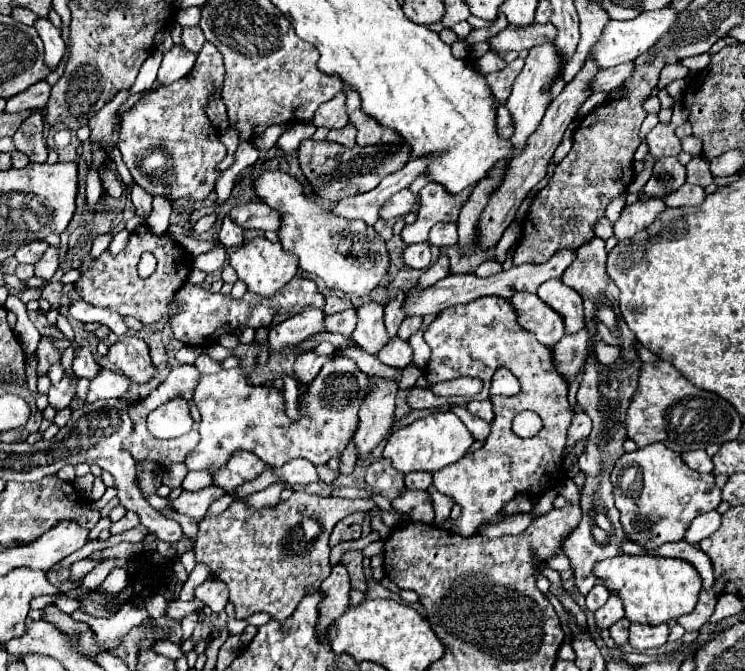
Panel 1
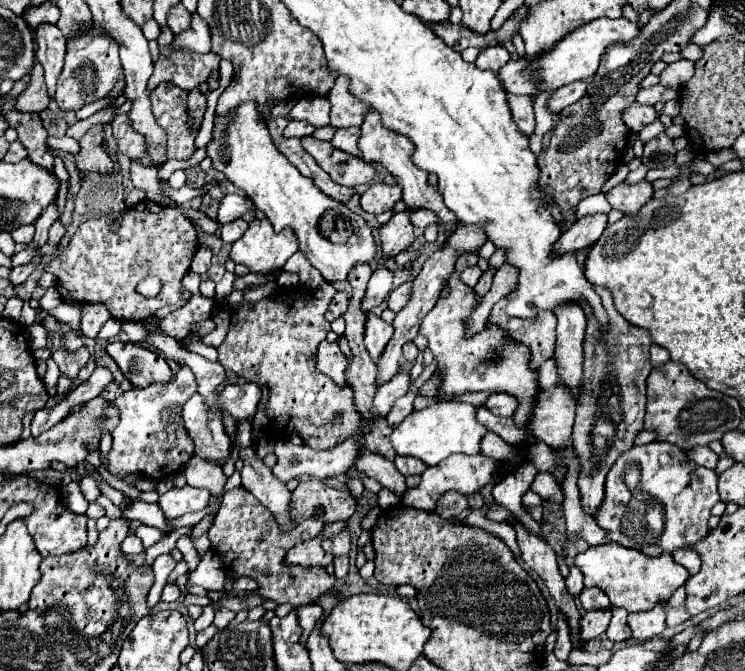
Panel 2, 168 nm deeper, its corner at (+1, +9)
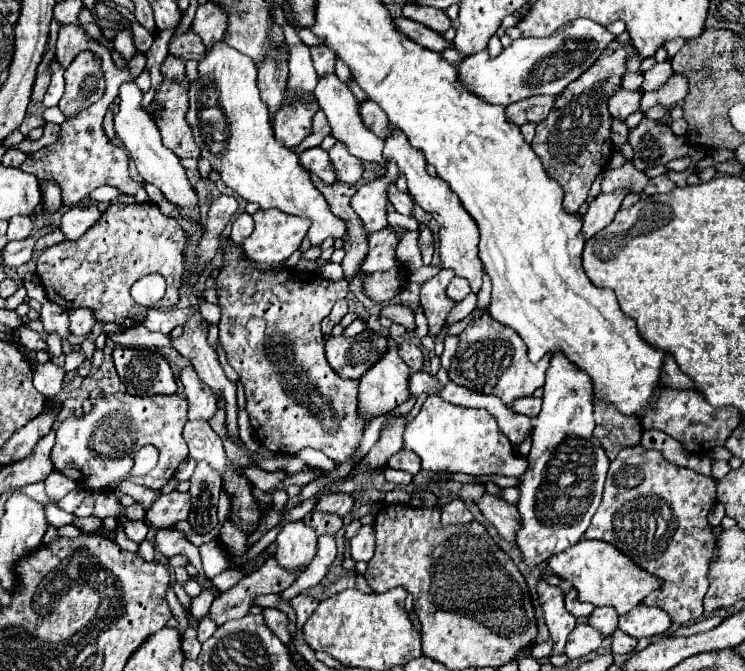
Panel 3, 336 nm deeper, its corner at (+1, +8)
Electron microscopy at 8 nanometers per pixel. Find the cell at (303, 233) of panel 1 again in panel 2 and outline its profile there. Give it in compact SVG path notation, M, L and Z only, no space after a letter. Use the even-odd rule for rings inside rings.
M240 104L232 122L216 116L208 156L212 158L214 168L242 188L252 198L256 208L266 214L274 226L274 232L282 232L284 228L294 230L300 252L304 252L308 262L320 270L326 282L346 280L352 264L370 264L374 260L376 244L368 222L360 214L348 210L342 202L332 200L316 188L312 178L302 176L276 150L266 124L258 118L256 104Z

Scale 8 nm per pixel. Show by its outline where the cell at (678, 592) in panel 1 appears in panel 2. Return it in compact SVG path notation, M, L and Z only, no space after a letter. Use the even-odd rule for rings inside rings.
M614 542L590 546L588 550L580 552L576 556L576 566L584 574L586 588L598 586L606 592L612 606L626 608L628 612L652 610L656 604L666 602L690 578L690 572L682 564L678 564L668 552L660 556L644 556L644 552L636 552Z

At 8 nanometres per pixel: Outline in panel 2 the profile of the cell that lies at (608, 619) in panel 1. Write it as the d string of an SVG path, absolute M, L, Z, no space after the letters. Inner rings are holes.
M612 608L586 612L582 616L582 622L580 622L580 628L582 628L580 636L582 636L582 640L592 640L592 638L600 636L608 628L610 618L612 618Z

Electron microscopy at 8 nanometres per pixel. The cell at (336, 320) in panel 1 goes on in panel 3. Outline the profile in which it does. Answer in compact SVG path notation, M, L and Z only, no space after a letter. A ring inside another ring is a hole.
M386 305L386 307L382 307L382 315L388 317L392 323L402 323L408 331L416 329L414 313L410 309L404 309L402 305Z

